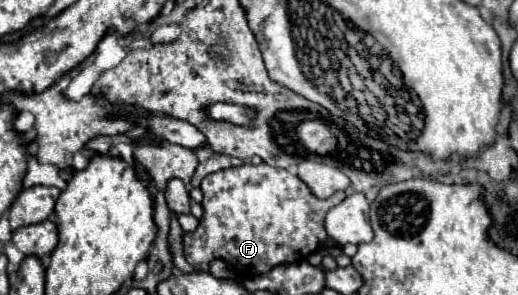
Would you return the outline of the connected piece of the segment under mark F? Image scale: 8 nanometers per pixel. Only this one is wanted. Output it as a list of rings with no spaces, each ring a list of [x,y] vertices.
[[[244,163],[240,167],[230,167],[218,173],[210,173],[210,177],[204,177],[200,189],[204,193],[204,199],[202,199],[204,215],[198,221],[198,227],[192,233],[184,233],[182,237],[186,261],[196,271],[200,269],[208,271],[210,263],[218,257],[226,261],[230,267],[234,267],[234,271],[238,271],[240,277],[250,277],[250,271],[268,273],[276,265],[298,263],[308,259],[308,255],[312,255],[318,247],[328,243],[326,229],[324,229],[326,213],[346,197],[344,191],[338,191],[328,199],[316,199],[302,179],[288,173],[286,169],[270,167],[266,163],[260,163],[260,165]]]

